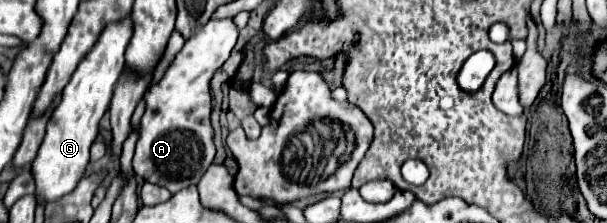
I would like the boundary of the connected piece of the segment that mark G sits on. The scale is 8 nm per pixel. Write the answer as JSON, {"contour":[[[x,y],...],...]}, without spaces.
{"contour":[[[126,16],[118,22],[106,24],[94,48],[80,60],[74,70],[70,82],[62,90],[62,102],[58,110],[52,114],[46,136],[40,144],[40,150],[32,162],[32,172],[36,180],[36,198],[38,202],[52,202],[54,198],[62,198],[70,194],[78,180],[84,174],[84,168],[90,160],[90,146],[96,140],[98,124],[104,112],[110,106],[110,98],[114,94],[114,86],[126,66],[124,52],[132,38],[132,18]]]}

